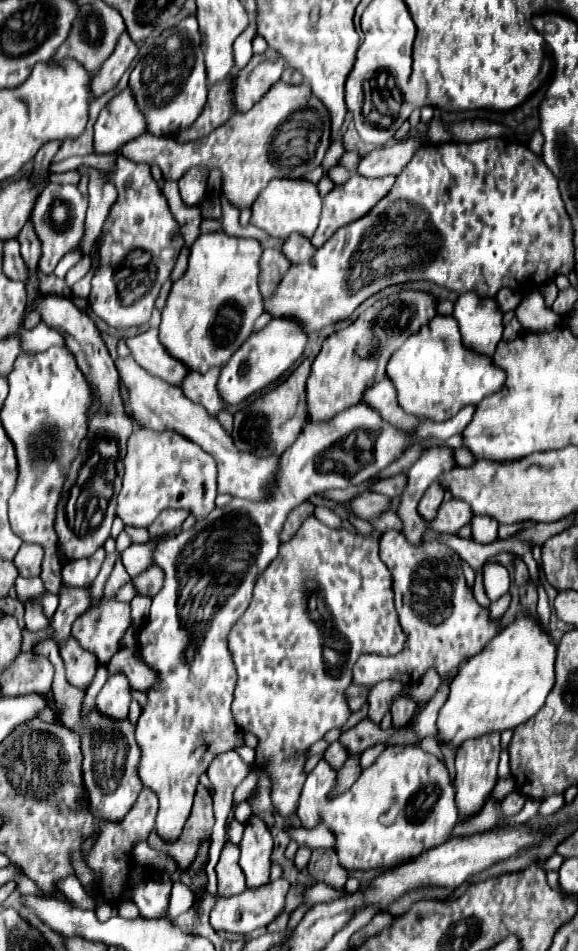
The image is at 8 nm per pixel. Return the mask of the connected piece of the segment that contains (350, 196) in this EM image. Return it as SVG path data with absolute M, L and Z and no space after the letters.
M352 174L352 178L346 182L346 184L340 184L340 186L334 186L334 190L324 196L324 204L322 204L322 216L320 216L320 226L316 228L314 236L312 236L312 244L316 244L316 248L320 248L340 226L364 216L368 210L372 210L372 206L382 200L390 188L394 186L396 182L396 176L384 176L384 178L366 178L366 176L360 176L360 174Z

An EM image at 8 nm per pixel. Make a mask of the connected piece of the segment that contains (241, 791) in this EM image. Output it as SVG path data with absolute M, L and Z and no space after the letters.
M250 774L250 776L246 776L246 780L236 788L236 792L234 792L234 804L236 802L240 802L240 800L246 800L248 798L248 794L250 794L250 790L256 786L256 774Z

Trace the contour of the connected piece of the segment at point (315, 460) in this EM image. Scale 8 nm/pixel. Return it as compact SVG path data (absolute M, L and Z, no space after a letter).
M358 404L334 416L330 422L306 422L298 440L282 454L280 472L272 484L272 498L262 504L250 504L248 500L234 498L224 508L214 508L210 516L198 520L190 530L182 530L162 540L154 552L154 564L166 572L166 584L162 592L152 598L148 620L142 624L138 638L138 650L142 660L154 668L160 676L160 684L148 692L148 704L136 724L138 744L142 744L142 760L138 774L144 786L152 788L160 798L160 810L156 816L156 832L166 844L174 844L180 838L184 824L192 810L198 776L210 766L212 758L220 752L234 750L242 732L232 720L230 704L236 686L236 666L228 648L228 634L234 622L246 612L256 578L278 556L280 532L288 512L316 492L330 488L360 486L362 482L376 478L388 464L400 458L412 440L410 430L400 430L394 424L382 420L380 412L368 404Z

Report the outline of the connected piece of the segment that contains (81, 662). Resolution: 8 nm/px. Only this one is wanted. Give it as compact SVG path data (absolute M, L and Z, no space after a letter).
M74 638L60 646L60 652L66 664L66 678L70 680L70 684L80 690L86 690L92 684L96 670L100 666L98 658L92 652L80 648L80 644Z

